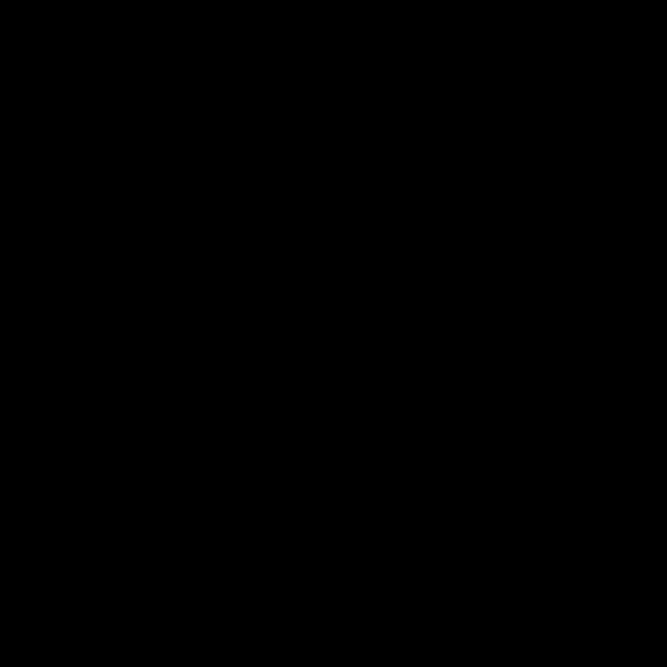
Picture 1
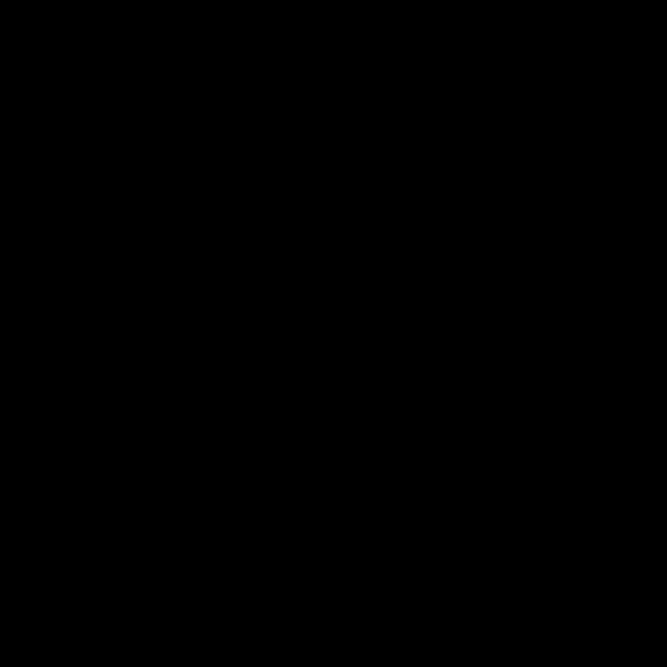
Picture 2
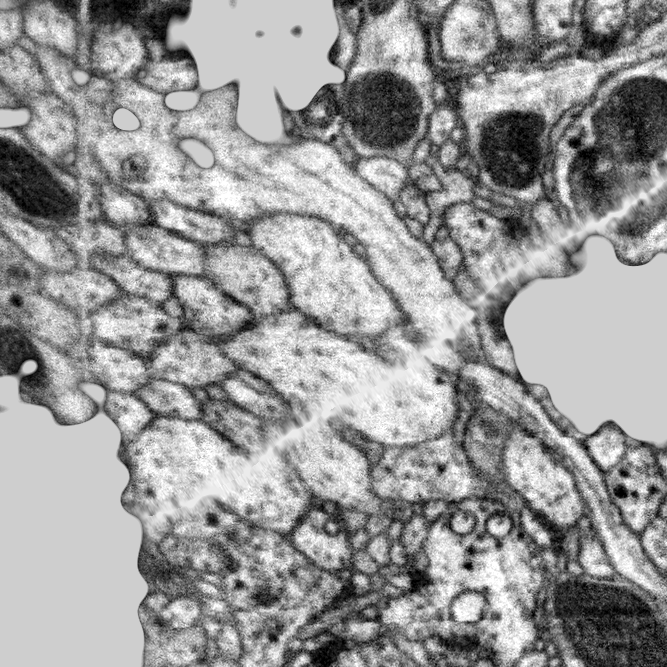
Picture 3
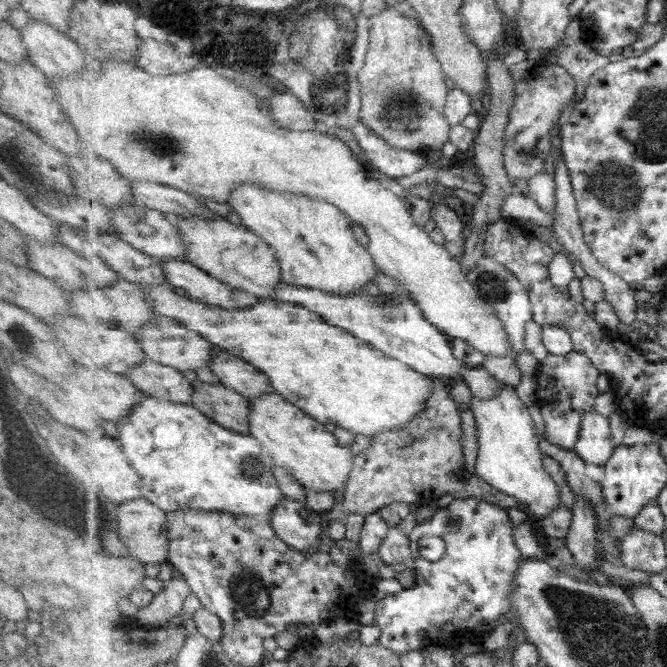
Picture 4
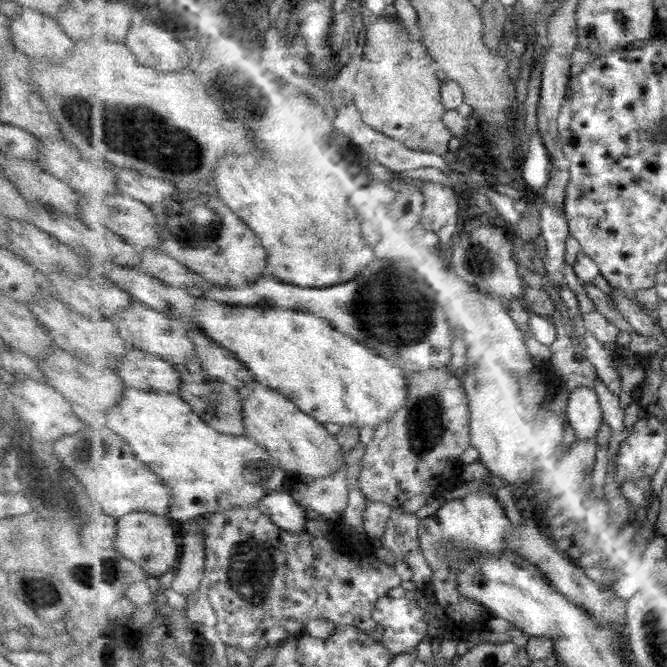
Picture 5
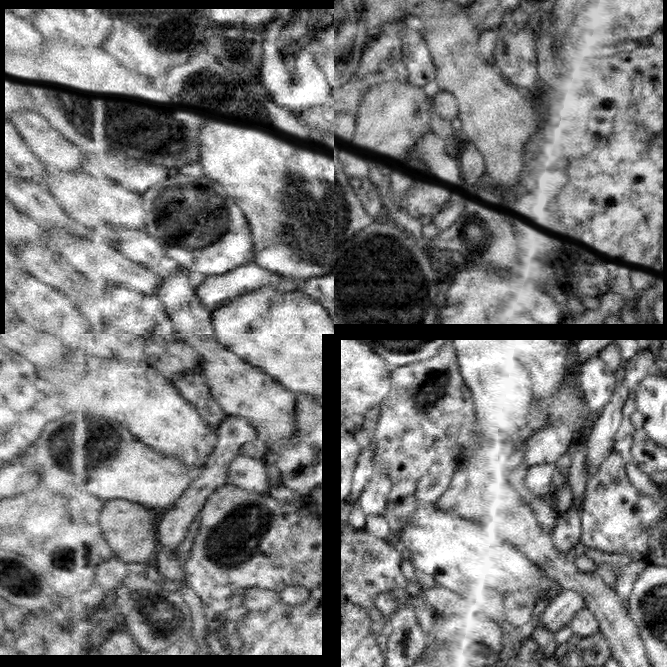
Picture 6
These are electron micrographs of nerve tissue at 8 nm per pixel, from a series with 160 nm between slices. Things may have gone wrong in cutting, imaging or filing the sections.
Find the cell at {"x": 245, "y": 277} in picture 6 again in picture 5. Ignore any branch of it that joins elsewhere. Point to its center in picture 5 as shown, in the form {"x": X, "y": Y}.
{"x": 393, "y": 308}

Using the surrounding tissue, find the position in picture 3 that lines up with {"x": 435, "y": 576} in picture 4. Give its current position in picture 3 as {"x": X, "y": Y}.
{"x": 442, "y": 572}

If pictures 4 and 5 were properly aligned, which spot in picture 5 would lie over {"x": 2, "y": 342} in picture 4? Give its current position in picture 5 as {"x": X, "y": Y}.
{"x": 7, "y": 348}

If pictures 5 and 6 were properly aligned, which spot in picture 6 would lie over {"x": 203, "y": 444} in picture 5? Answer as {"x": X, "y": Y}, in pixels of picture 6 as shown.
{"x": 186, "y": 426}

